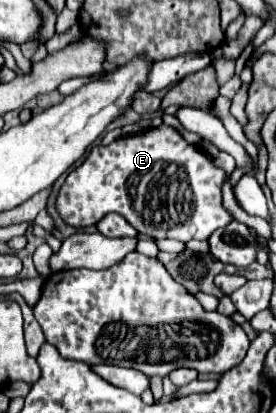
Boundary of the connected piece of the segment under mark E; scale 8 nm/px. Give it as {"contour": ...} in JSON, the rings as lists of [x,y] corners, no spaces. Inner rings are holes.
{"contour":[[[160,125],[136,135],[120,137],[110,145],[96,145],[84,163],[66,177],[56,205],[62,219],[74,227],[96,225],[106,213],[114,211],[126,217],[142,237],[176,239],[186,243],[190,239],[208,239],[216,229],[232,221],[230,213],[222,209],[220,187],[224,177],[224,171],[214,167],[204,151],[200,153],[196,145],[186,143],[176,129]]]}

